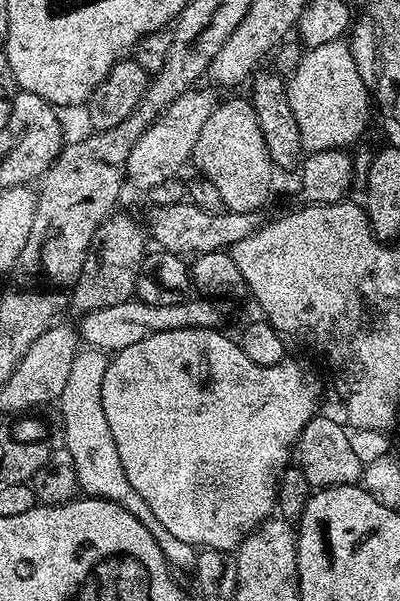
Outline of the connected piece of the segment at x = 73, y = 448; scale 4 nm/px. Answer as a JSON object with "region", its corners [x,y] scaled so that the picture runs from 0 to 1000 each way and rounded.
{"region":[[[245,581],[200,582],[185,594],[155,657],[143,666],[148,676],[153,674],[153,691],[160,697],[158,740],[183,764],[198,812],[225,829],[268,830],[305,840],[318,852],[333,854],[373,880],[395,922],[410,923],[440,952],[485,952],[493,912],[473,900],[453,900],[453,894],[433,894],[433,887],[423,887],[423,880],[413,880],[413,874],[393,867],[373,840],[348,827],[313,790],[310,775],[303,774],[293,755],[290,735],[283,734],[273,704],[263,696],[260,676],[253,674],[253,639],[268,619],[270,602],[270,592]]]}

